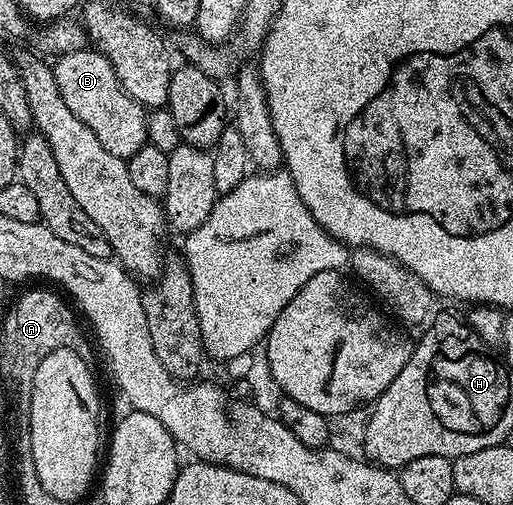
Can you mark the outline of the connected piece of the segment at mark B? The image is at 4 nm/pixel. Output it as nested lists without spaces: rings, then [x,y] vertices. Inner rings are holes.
[[[84,49],[68,55],[60,55],[54,60],[53,70],[57,89],[61,89],[61,97],[65,97],[65,105],[76,117],[81,117],[93,133],[97,133],[97,141],[113,153],[113,157],[128,159],[137,149],[147,142],[147,111],[117,81],[117,73],[113,73],[113,65],[98,50]]]

